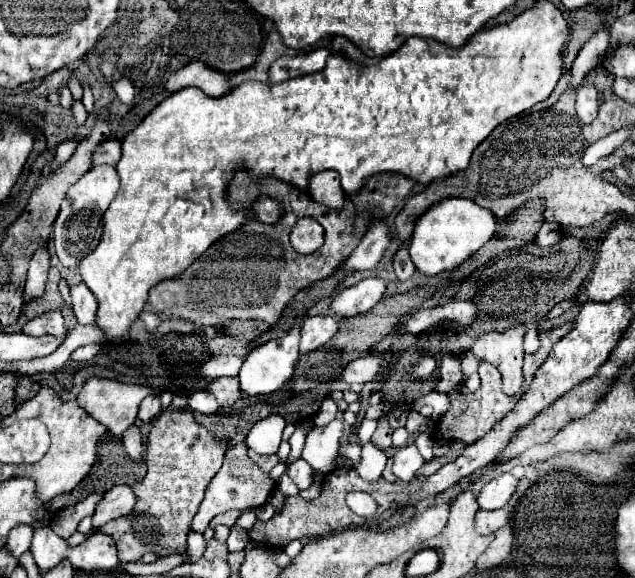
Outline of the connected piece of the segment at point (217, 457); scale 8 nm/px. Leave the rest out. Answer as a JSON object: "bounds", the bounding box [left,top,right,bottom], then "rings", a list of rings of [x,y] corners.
{"bounds":[100,409,226,561],"rings":[[[168,409],[154,419],[146,443],[148,473],[144,481],[132,487],[138,495],[136,509],[100,527],[102,533],[114,539],[120,561],[140,561],[150,551],[160,557],[186,551],[190,523],[204,499],[208,483],[222,465],[224,451],[226,441],[214,439],[208,429],[194,419],[190,409]]]}

